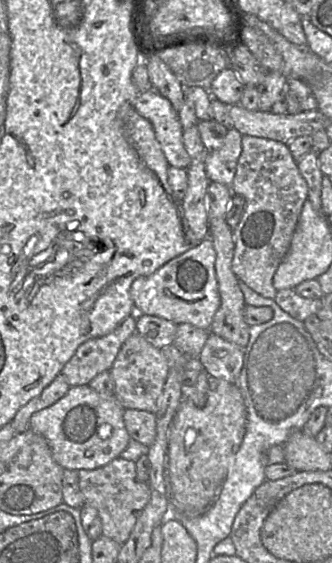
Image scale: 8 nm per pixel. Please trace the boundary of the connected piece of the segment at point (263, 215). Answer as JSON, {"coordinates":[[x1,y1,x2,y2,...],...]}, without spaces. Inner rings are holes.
{"coordinates":[[251,135,241,138,241,153,230,189,246,200,244,213,233,231,232,271,256,293,274,299,273,276,287,253,308,189,288,144]]}

